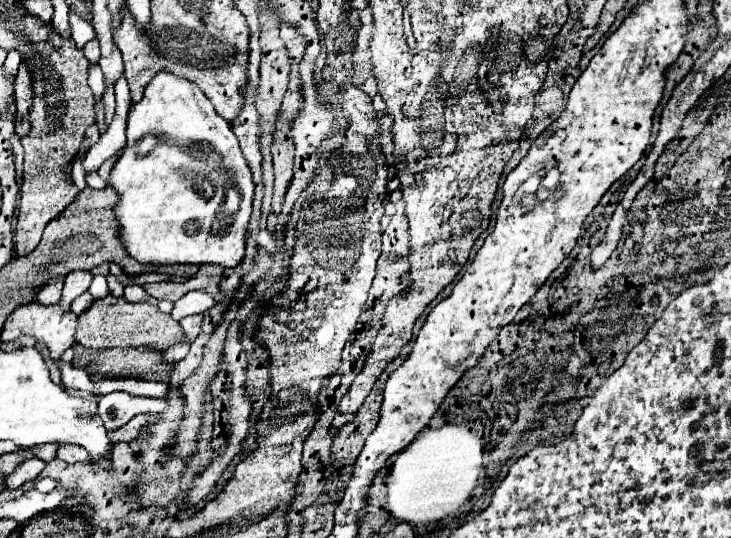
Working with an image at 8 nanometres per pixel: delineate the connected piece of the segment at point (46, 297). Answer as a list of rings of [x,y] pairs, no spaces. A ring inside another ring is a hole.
[[[64,276],[60,278],[52,278],[48,280],[48,284],[36,294],[36,302],[44,302],[44,304],[52,304],[52,302],[58,302],[58,296],[60,296],[60,290],[62,290],[62,280]]]

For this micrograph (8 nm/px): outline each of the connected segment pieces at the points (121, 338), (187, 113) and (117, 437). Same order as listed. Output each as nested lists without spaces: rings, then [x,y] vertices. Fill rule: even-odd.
[[[106,296],[102,300],[94,300],[88,310],[78,316],[76,326],[76,342],[86,348],[154,348],[166,350],[170,346],[188,342],[182,326],[170,316],[160,312],[156,306],[150,304],[130,304],[124,298]]]
[[[160,70],[146,86],[144,98],[130,108],[126,126],[126,146],[110,170],[108,184],[116,190],[118,202],[112,212],[118,222],[120,240],[130,258],[140,264],[220,264],[238,266],[244,258],[244,236],[252,212],[254,184],[250,168],[242,156],[230,124],[214,112],[214,106],[200,88],[180,76]],[[144,136],[156,136],[158,144],[146,156],[136,154],[136,144]]]
[[[138,414],[138,416],[134,416],[126,426],[116,428],[116,430],[110,430],[110,432],[108,432],[108,438],[110,438],[112,442],[130,442],[130,440],[138,438],[140,428],[142,428],[146,422],[148,422],[148,414]]]

